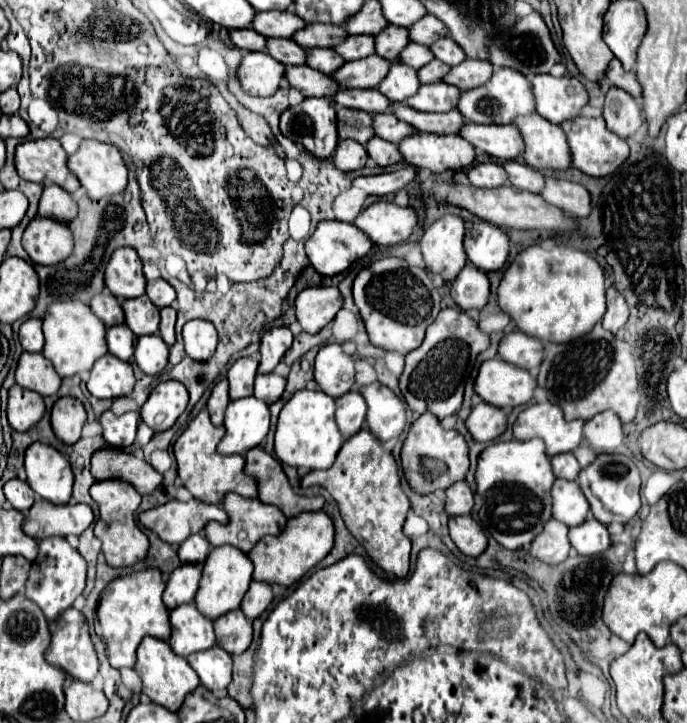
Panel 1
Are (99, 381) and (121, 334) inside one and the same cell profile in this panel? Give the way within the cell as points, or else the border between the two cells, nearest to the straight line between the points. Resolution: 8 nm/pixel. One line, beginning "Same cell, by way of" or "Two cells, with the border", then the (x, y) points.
Two cells, with the border (108, 353), (117, 356), (120, 360), (124, 360), (124, 362), (132, 362)

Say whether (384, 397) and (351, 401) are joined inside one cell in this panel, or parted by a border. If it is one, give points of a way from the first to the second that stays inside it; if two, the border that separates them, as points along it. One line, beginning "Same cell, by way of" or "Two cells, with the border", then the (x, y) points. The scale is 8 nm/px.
Two cells, with the border (356, 389), (358, 392), (360, 392), (362, 398), (364, 398), (364, 400), (366, 401), (366, 428)

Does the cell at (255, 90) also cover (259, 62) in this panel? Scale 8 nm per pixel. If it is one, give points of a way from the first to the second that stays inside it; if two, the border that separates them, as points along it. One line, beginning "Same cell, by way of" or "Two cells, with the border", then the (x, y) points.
Same cell, by way of (255, 74)

